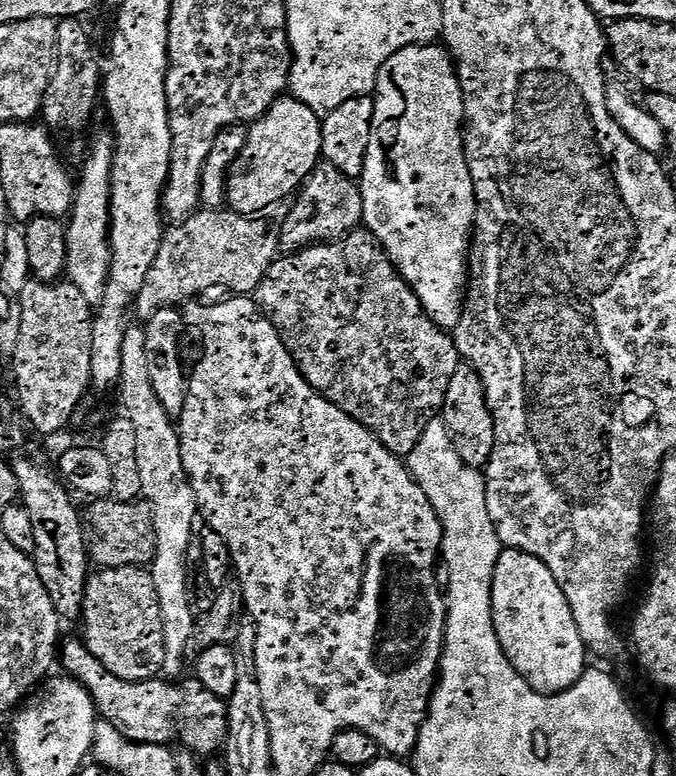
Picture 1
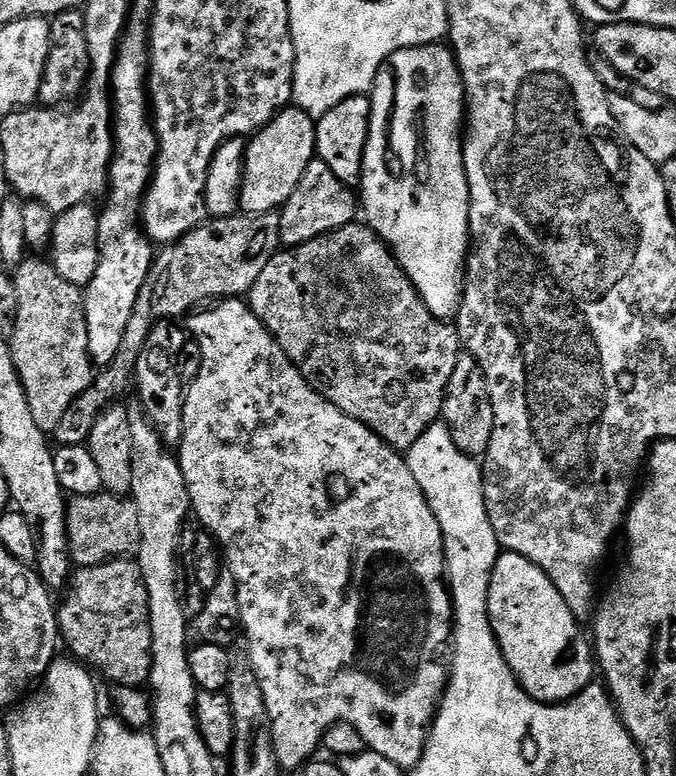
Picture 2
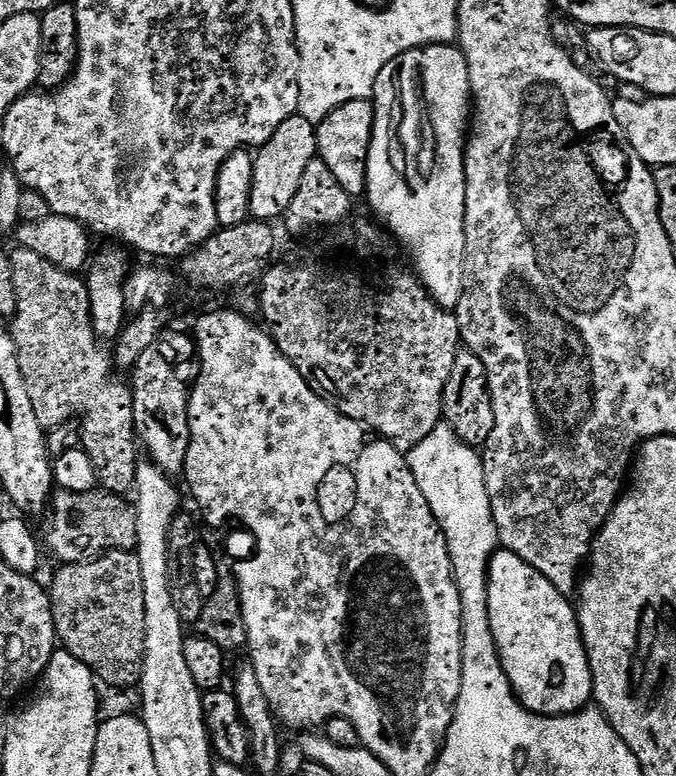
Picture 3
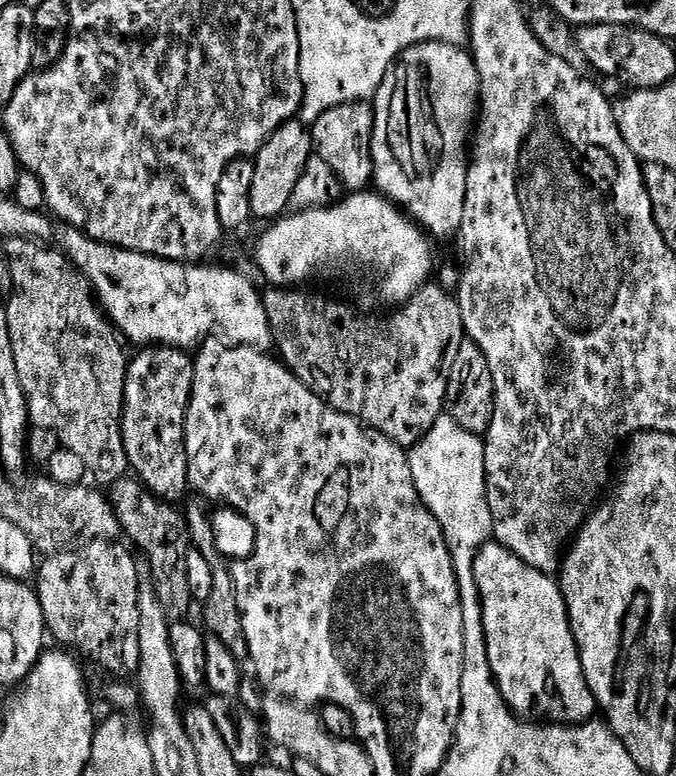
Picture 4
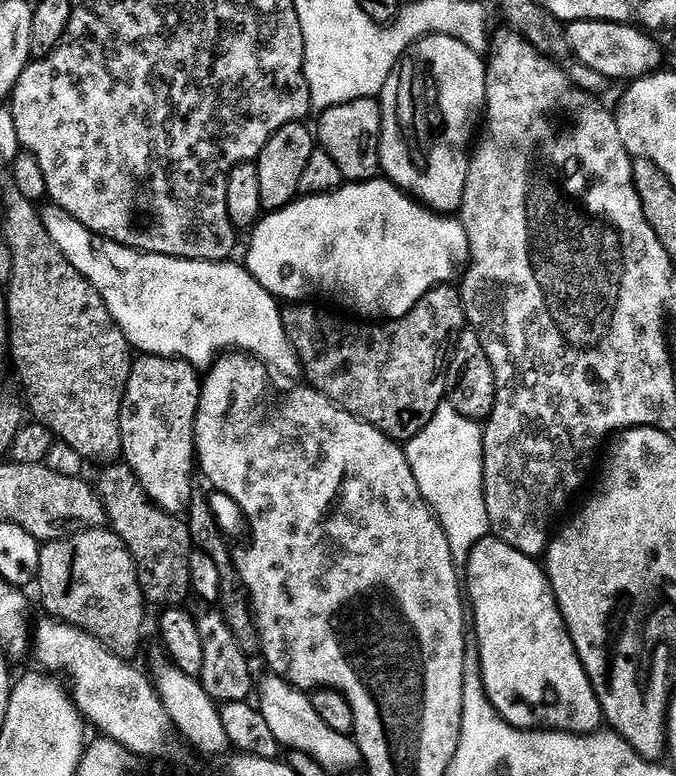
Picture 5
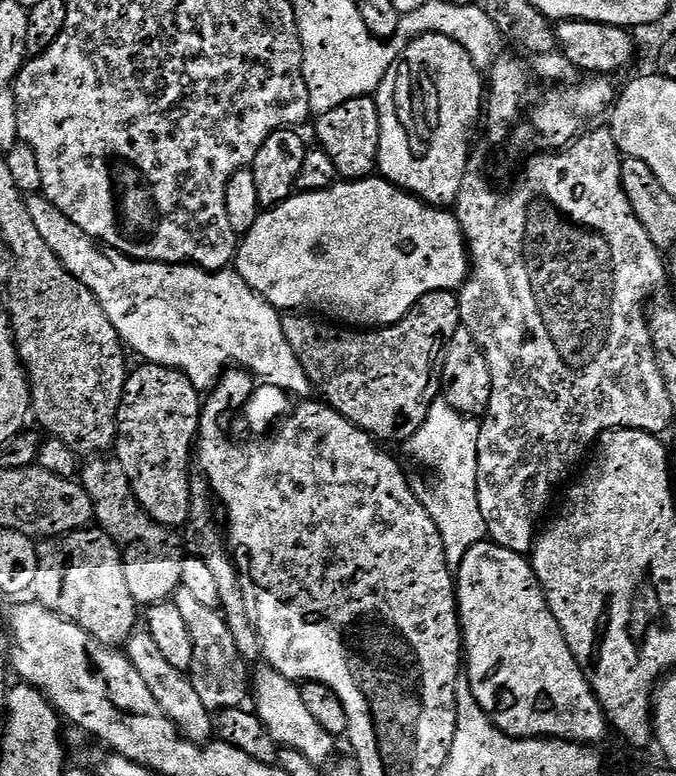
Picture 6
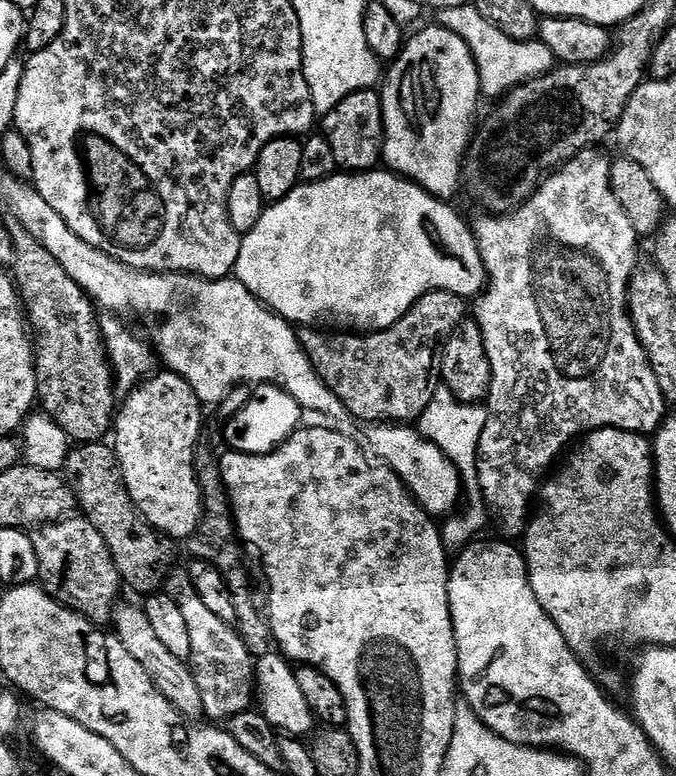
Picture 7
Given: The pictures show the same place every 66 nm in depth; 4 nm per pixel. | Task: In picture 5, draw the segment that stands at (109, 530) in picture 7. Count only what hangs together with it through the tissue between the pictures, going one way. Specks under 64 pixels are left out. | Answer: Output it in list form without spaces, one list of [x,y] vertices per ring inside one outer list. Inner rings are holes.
[[[117,462],[103,469],[98,483],[100,499],[108,510],[111,531],[122,538],[136,563],[136,573],[144,599],[149,605],[157,604],[160,610],[179,609],[190,596],[190,554],[194,551],[187,519],[164,512],[142,490],[138,478],[128,465]]]

